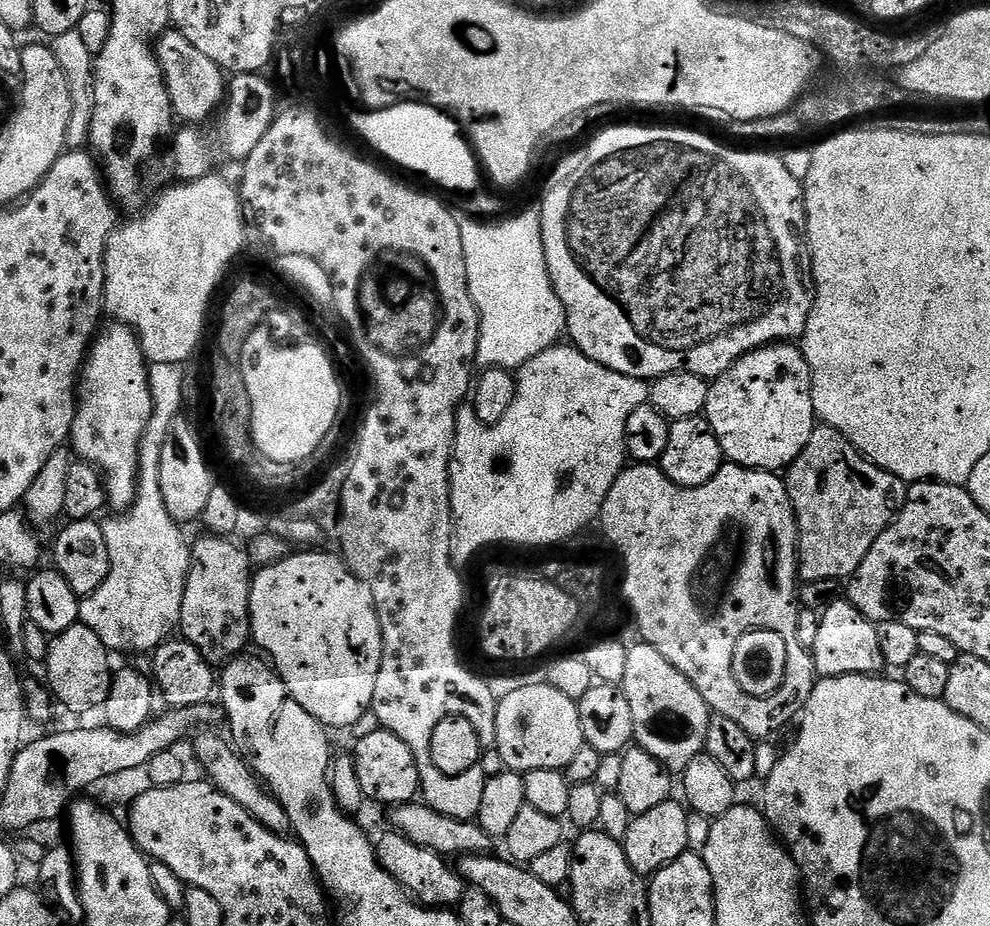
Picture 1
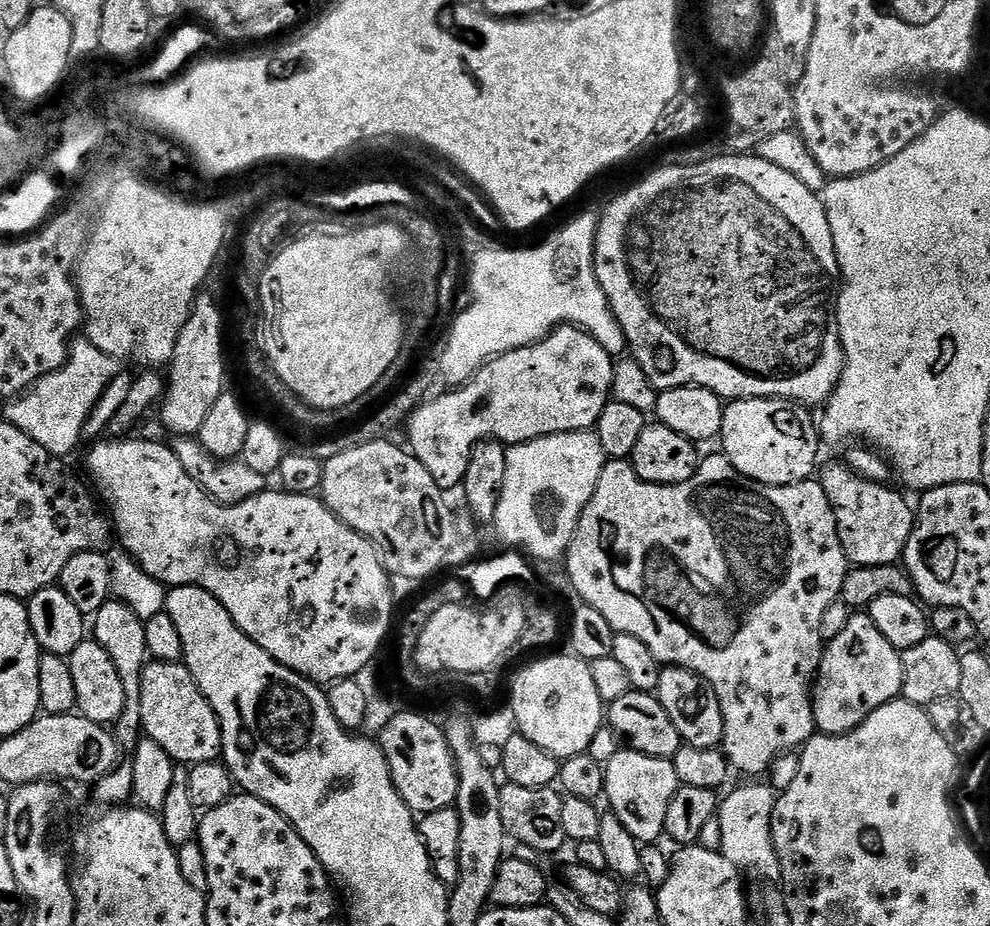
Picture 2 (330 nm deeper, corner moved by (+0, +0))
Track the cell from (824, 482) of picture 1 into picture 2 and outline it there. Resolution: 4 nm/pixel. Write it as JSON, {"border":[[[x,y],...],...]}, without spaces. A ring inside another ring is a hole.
{"border":[[[844,462],[832,464],[824,473],[822,472],[819,473],[818,479],[826,490],[826,498],[834,510],[840,541],[849,561],[856,566],[882,566],[897,563],[903,557],[906,542],[916,524],[913,505],[910,506],[904,501],[903,494],[905,493],[895,492],[892,488],[884,488],[888,486],[875,480],[868,480],[865,476],[859,476]]]}

